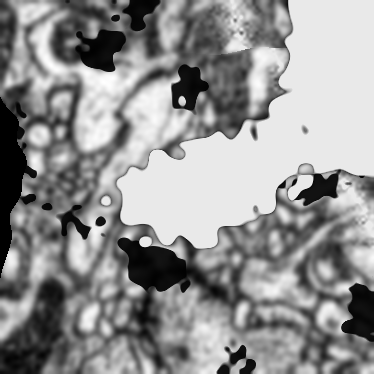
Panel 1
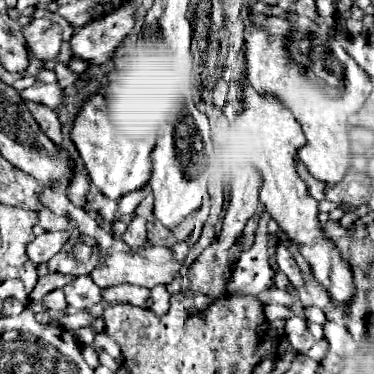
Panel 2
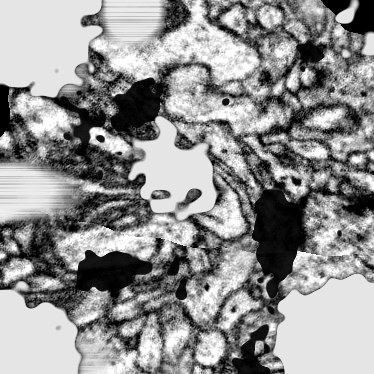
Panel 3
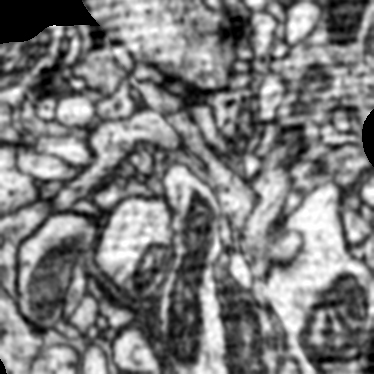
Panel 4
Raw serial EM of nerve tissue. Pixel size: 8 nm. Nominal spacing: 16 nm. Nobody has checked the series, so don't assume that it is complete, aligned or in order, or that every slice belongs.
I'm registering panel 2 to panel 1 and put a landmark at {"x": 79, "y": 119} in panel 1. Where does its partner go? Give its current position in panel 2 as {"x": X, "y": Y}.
{"x": 344, "y": 152}

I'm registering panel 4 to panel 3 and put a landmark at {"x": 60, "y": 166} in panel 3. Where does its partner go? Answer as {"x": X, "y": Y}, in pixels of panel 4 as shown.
{"x": 174, "y": 346}

